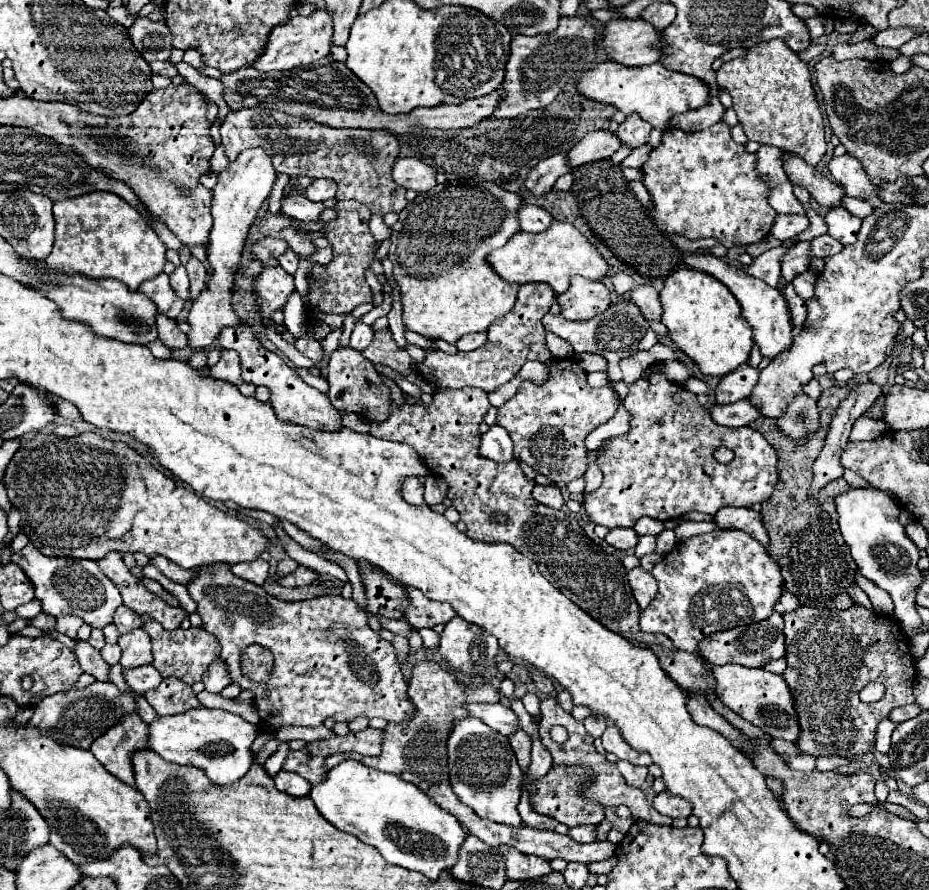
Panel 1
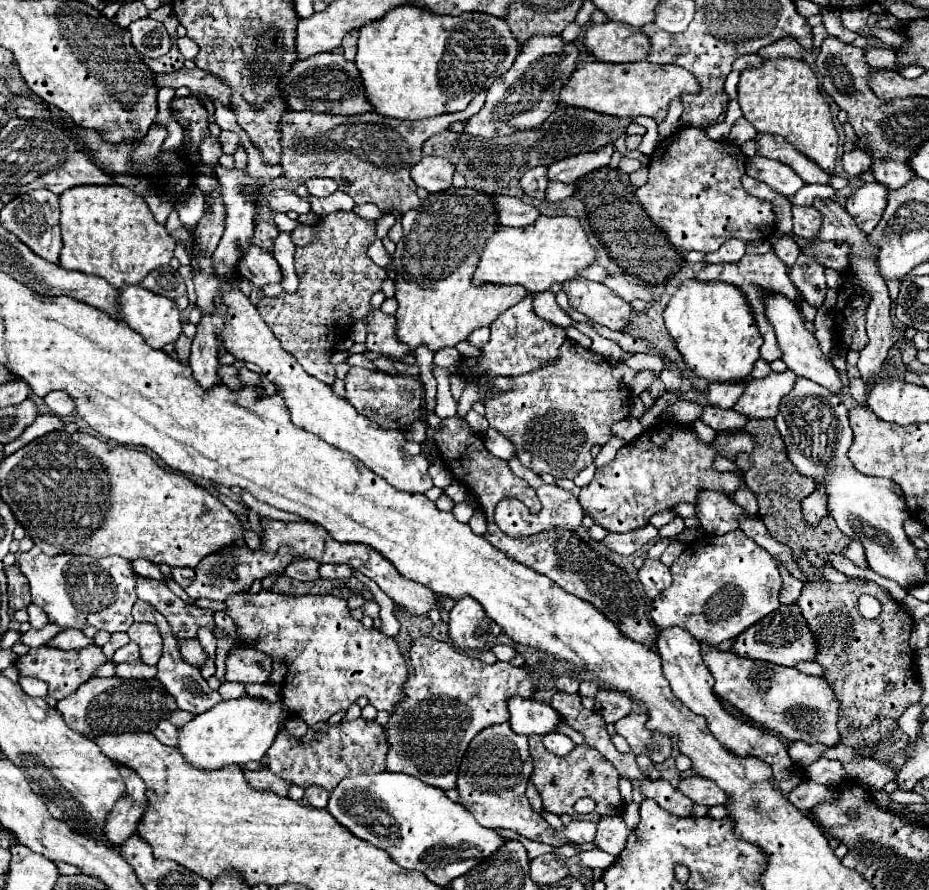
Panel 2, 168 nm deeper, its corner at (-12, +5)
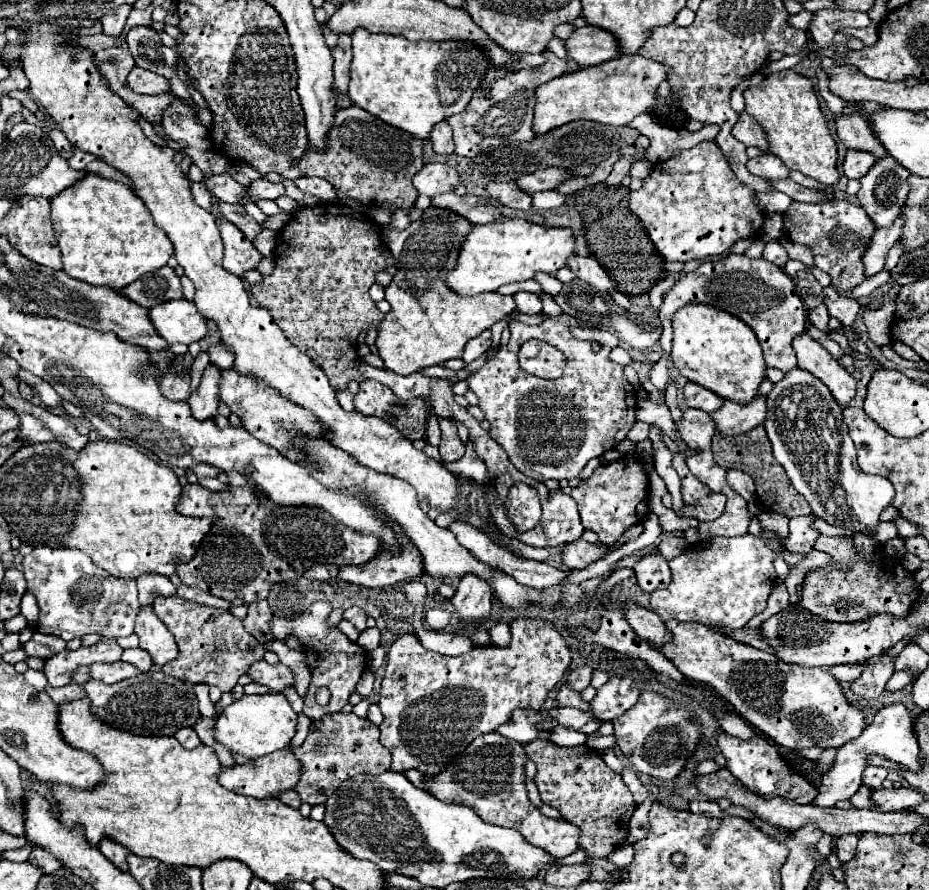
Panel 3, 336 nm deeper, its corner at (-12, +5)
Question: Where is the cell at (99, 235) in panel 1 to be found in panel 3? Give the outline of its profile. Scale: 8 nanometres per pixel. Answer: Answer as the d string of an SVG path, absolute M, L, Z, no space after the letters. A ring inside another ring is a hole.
M93 173L51 197L51 223L63 255L63 271L91 285L107 285L119 291L141 275L161 269L173 255L171 239L155 227L133 189Z

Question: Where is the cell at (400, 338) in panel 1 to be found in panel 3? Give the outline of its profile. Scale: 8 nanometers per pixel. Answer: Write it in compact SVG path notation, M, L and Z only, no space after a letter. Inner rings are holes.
M431 411L429 423L427 423L427 443L433 447L439 447L439 441L441 441L441 431L439 431L439 423L437 423L437 415Z

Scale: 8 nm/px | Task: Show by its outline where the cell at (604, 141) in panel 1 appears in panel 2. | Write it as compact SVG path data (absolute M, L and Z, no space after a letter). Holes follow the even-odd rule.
M613 143L607 147L601 147L599 151L583 153L583 155L571 155L563 161L557 161L549 167L549 179L561 181L561 183L575 183L579 177L583 177L589 171L595 171L599 167L605 167L615 153Z

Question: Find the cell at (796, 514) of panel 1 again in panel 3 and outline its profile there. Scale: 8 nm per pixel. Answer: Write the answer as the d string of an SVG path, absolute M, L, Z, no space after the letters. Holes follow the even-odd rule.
M759 425L743 435L737 435L737 437L721 437L721 435L715 435L713 439L713 457L715 457L715 463L723 469L739 469L743 473L749 473L755 481L755 487L757 487L757 505L767 509L767 511L775 511L775 513L781 513L785 517L805 516L812 513L812 510L805 500L793 487L791 487L791 481L787 479L783 467L779 467L779 463L775 461L773 453L771 453L771 443L765 435L765 427Z

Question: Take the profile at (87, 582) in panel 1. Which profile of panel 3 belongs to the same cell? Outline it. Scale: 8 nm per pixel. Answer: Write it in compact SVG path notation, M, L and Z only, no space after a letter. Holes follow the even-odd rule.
M35 547L23 559L27 591L37 597L39 621L37 629L45 635L57 635L65 641L97 633L103 637L125 637L133 633L135 617L141 609L137 585L131 579L119 579L95 567L83 551Z

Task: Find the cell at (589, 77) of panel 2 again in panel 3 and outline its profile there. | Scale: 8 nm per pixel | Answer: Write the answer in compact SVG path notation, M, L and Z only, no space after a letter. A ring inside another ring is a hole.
M621 55L607 63L565 73L535 89L535 137L561 127L565 123L587 119L603 125L627 125L641 113L651 113L655 105L657 85L667 79L667 67L641 55Z

